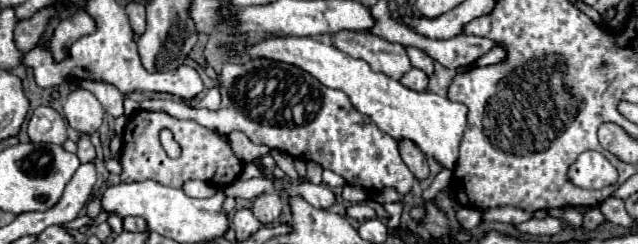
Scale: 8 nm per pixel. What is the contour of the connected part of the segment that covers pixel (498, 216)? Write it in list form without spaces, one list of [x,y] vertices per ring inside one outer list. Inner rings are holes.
[[[504,206],[504,208],[492,208],[492,210],[484,210],[482,212],[484,222],[510,222],[510,224],[520,224],[526,222],[530,218],[534,218],[532,212],[526,212],[522,208],[516,206]]]

